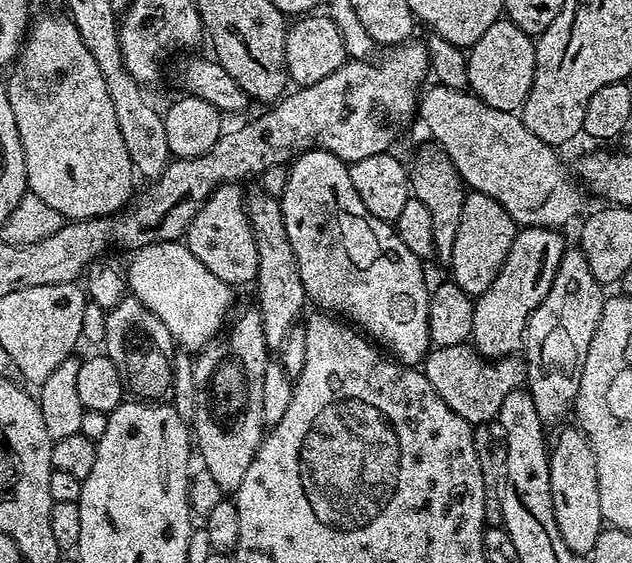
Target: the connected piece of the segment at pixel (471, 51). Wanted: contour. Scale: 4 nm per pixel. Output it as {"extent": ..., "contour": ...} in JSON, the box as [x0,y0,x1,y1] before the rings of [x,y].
{"extent":[468,20,537,112],"contour":[[[498,20],[483,32],[483,36],[479,36],[474,46],[468,47],[468,89],[491,108],[499,108],[503,112],[520,111],[535,80],[536,55],[537,48],[530,34],[511,21]]]}

